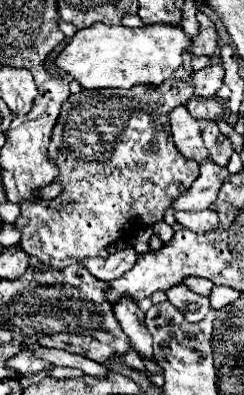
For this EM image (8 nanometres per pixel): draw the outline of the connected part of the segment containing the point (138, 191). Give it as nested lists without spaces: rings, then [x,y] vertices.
[[[212,65],[212,67],[204,67],[196,73],[192,73],[192,81],[194,85],[190,83],[182,83],[182,81],[176,81],[176,79],[168,79],[164,81],[162,85],[136,85],[132,89],[96,89],[96,93],[88,93],[88,89],[76,93],[76,95],[70,95],[66,99],[66,103],[62,105],[62,113],[58,117],[58,123],[54,127],[54,133],[52,133],[52,141],[50,141],[50,157],[58,163],[58,169],[60,169],[60,175],[56,177],[56,181],[64,183],[64,193],[60,197],[52,200],[39,200],[38,203],[32,203],[32,205],[20,205],[20,217],[16,219],[16,229],[22,233],[22,239],[20,239],[20,247],[28,253],[28,255],[34,255],[38,257],[42,263],[46,265],[52,265],[52,267],[68,267],[72,263],[78,263],[80,259],[84,257],[96,257],[102,249],[106,249],[110,243],[116,243],[118,239],[122,239],[122,235],[126,233],[132,235],[136,233],[140,227],[146,227],[146,225],[154,225],[156,221],[162,221],[162,215],[164,215],[164,209],[184,191],[184,189],[190,189],[190,185],[196,181],[198,177],[198,163],[192,161],[192,159],[186,159],[174,145],[172,141],[172,135],[170,135],[170,129],[168,129],[168,113],[170,109],[174,109],[176,105],[184,105],[188,99],[192,97],[214,97],[214,93],[218,91],[218,87],[222,85],[222,79],[224,79],[224,67],[222,65]]]

